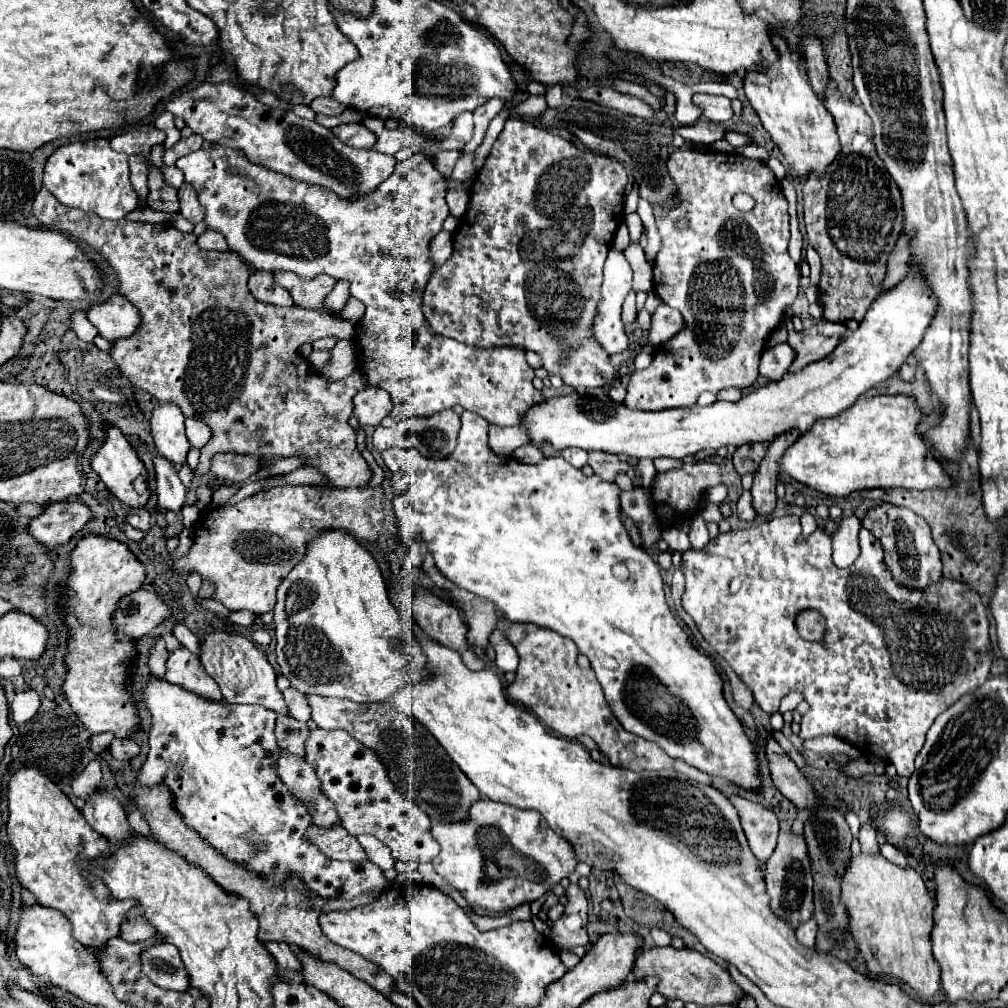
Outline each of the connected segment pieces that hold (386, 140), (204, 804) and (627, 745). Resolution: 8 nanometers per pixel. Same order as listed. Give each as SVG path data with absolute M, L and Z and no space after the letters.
M403 126L403 128L395 128L395 130L385 128L377 136L377 142L375 142L373 150L383 152L383 154L395 154L405 146L413 148L415 138L419 138L419 134L417 134L417 130L413 126Z
M149 676L149 680L145 682L141 692L141 704L149 710L153 724L149 730L149 754L139 770L137 780L141 780L143 786L167 784L173 790L175 804L185 822L189 822L193 830L197 830L207 842L211 842L233 862L241 862L249 870L265 874L273 882L283 882L289 874L297 872L317 896L343 896L343 900L349 900L365 890L375 890L381 894L387 888L387 882L377 864L365 860L329 860L327 856L321 856L315 846L309 846L303 840L303 832L311 824L313 812L309 812L303 800L289 794L287 786L277 774L279 748L273 736L273 710L261 706L207 700L185 690L183 686L171 684L155 676Z
M497 612L497 616L499 616L497 626L505 630L507 638L519 652L517 678L513 684L509 684L507 694L513 702L533 712L539 718L539 722L545 724L551 732L569 740L577 740L583 734L591 736L613 766L621 766L633 772L673 768L677 772L691 776L701 784L711 784L709 774L691 768L681 760L669 758L657 744L645 742L645 738L637 738L635 734L629 734L625 728L621 728L621 724L617 722L617 718L609 708L609 702L603 696L595 672L581 670L577 666L579 650L571 642L571 638L565 638L549 628L539 628L535 624L503 624L501 612Z

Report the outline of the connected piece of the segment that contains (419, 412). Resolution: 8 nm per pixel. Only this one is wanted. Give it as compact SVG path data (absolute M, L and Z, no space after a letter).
M461 112L455 118L449 136L441 136L427 150L415 152L405 162L397 162L395 172L373 194L369 194L369 198L357 202L345 202L331 190L321 190L321 186L293 182L265 166L251 164L241 152L225 146L213 146L209 150L201 148L177 160L179 170L185 174L185 184L193 186L197 192L207 228L223 234L227 246L257 270L291 270L301 278L329 274L335 280L343 278L351 282L353 296L367 308L367 322L363 316L353 340L361 364L359 370L371 386L389 392L393 402L389 416L397 422L411 416L429 416L459 404L465 410L483 416L489 424L517 426L521 424L521 410L533 406L533 402L541 402L543 396L533 385L535 373L525 362L525 350L473 350L457 340L433 334L421 310L421 294L433 268L429 242L443 230L443 220L449 216L449 206L445 202L449 184L431 160L443 150L465 146L473 138L473 126L473 112Z

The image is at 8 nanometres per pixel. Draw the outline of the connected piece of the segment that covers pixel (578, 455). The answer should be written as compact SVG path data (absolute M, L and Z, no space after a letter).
M573 448L573 450L561 450L561 454L571 466L575 468L583 468L587 464L587 458L589 458L589 452L581 450L581 448Z

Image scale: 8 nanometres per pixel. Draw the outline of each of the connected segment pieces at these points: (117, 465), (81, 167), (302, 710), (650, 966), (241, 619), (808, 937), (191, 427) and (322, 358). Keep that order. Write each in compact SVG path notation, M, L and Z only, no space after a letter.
M105 426L105 442L101 444L101 448L91 456L91 468L93 472L105 482L105 486L125 504L125 506L145 506L149 492L147 492L147 470L143 466L143 462L137 458L135 450L131 448L131 444L127 442L127 438L119 432L119 428L115 426Z
M107 138L77 140L59 146L45 162L43 188L47 188L61 204L95 212L105 220L121 220L138 206L138 196L129 182L127 154L111 150Z
M287 688L283 692L283 696L285 696L285 702L287 702L287 714L301 720L301 722L307 722L309 720L309 706L307 706L303 694L297 692L295 688Z
M665 946L665 948L641 950L635 958L635 966L631 972L637 980L649 976L657 978L659 982L655 992L665 996L667 1000L683 1000L683 1002L695 1002L699 1006L711 1006L711 1004L737 1004L737 1000L743 996L743 990L731 980L725 968L689 948L675 950L671 946Z
M239 610L239 612L231 612L229 614L229 620L235 622L235 624L241 624L241 626L251 626L255 616L253 612L247 612L247 610Z
M811 918L809 922L803 922L797 928L797 942L805 948L813 948L815 946L815 936L817 936L817 922Z
M187 418L185 420L185 428L187 428L187 440L191 442L193 448L203 448L205 442L209 440L209 426L201 420L195 420L195 418Z
M313 350L309 354L309 362L315 366L315 370L325 368L327 362L329 362L329 358L331 358L331 350Z

